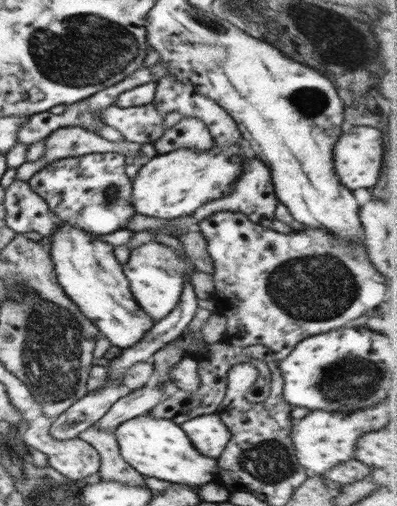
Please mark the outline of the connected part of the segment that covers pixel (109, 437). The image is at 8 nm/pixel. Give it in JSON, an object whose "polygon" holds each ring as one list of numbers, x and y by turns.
{"polygon":[[91,426,81,432,78,437,87,441,99,452,101,479,123,482,131,486,139,486,139,484,147,486,142,474,131,467,120,454,114,430,111,428,101,430,97,426]]}

